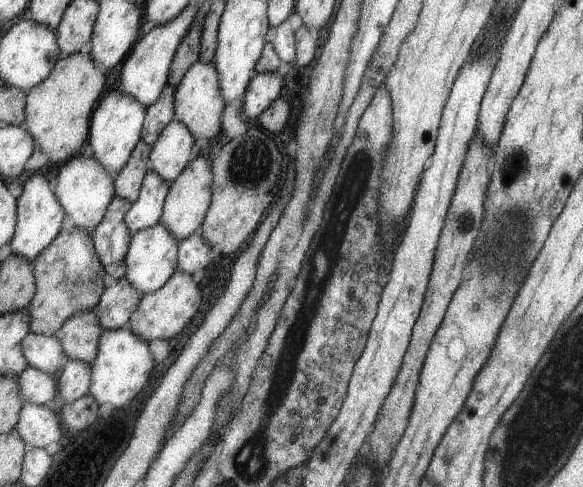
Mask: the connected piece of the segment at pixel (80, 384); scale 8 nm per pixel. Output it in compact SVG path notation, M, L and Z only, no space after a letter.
M68 359L57 375L58 398L70 403L90 394L92 365L82 360Z

